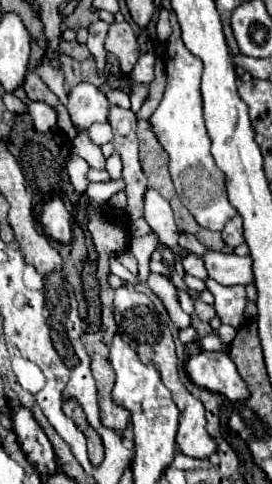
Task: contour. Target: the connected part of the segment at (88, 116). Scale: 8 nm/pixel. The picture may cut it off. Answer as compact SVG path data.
M79 83L69 93L67 109L71 113L73 123L79 129L87 129L93 123L107 123L109 115L109 99L107 95L93 83Z

